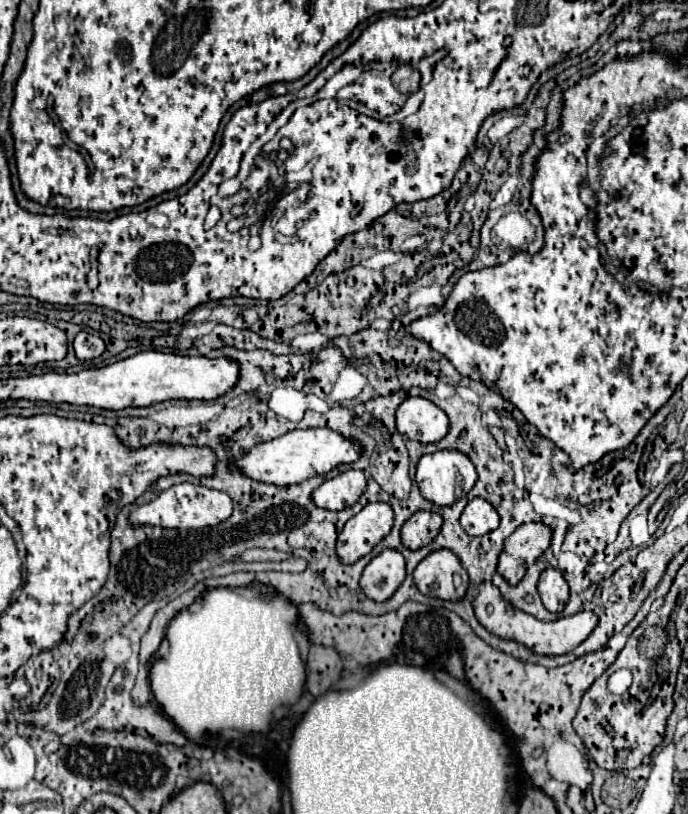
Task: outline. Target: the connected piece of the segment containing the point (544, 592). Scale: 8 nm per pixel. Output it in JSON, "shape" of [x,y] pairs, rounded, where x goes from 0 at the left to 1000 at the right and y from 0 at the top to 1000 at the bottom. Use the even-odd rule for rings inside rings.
{"shape":[[[792,699],[783,711],[783,731],[801,753],[815,753],[827,738],[827,719],[813,699]]]}

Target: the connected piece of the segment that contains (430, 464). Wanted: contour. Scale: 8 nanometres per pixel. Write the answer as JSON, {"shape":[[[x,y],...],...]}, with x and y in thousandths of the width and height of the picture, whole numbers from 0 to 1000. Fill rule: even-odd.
{"shape":[[[641,552],[624,559],[615,559],[606,569],[606,596],[612,608],[632,620],[656,620],[661,611],[661,586],[673,586],[673,603],[679,606],[690,591],[693,579],[676,557]]]}

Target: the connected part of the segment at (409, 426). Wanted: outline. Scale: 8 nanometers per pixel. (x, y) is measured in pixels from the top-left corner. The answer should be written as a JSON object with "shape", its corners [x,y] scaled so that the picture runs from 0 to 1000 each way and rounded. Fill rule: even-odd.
{"shape":[[[592,488],[577,502],[577,529],[609,544],[635,544],[653,529],[650,510],[615,488]]]}

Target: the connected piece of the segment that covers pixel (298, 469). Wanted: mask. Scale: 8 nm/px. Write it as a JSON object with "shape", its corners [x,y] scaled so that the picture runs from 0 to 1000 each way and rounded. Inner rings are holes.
{"shape":[[[472,525],[469,527],[429,527],[397,542],[376,544],[356,559],[342,561],[333,576],[350,579],[356,581],[356,586],[376,593],[426,596],[455,584],[469,584],[496,569],[513,569],[522,564],[522,557],[525,557],[525,549],[516,542],[499,539],[493,532],[481,527],[472,527]]]}

